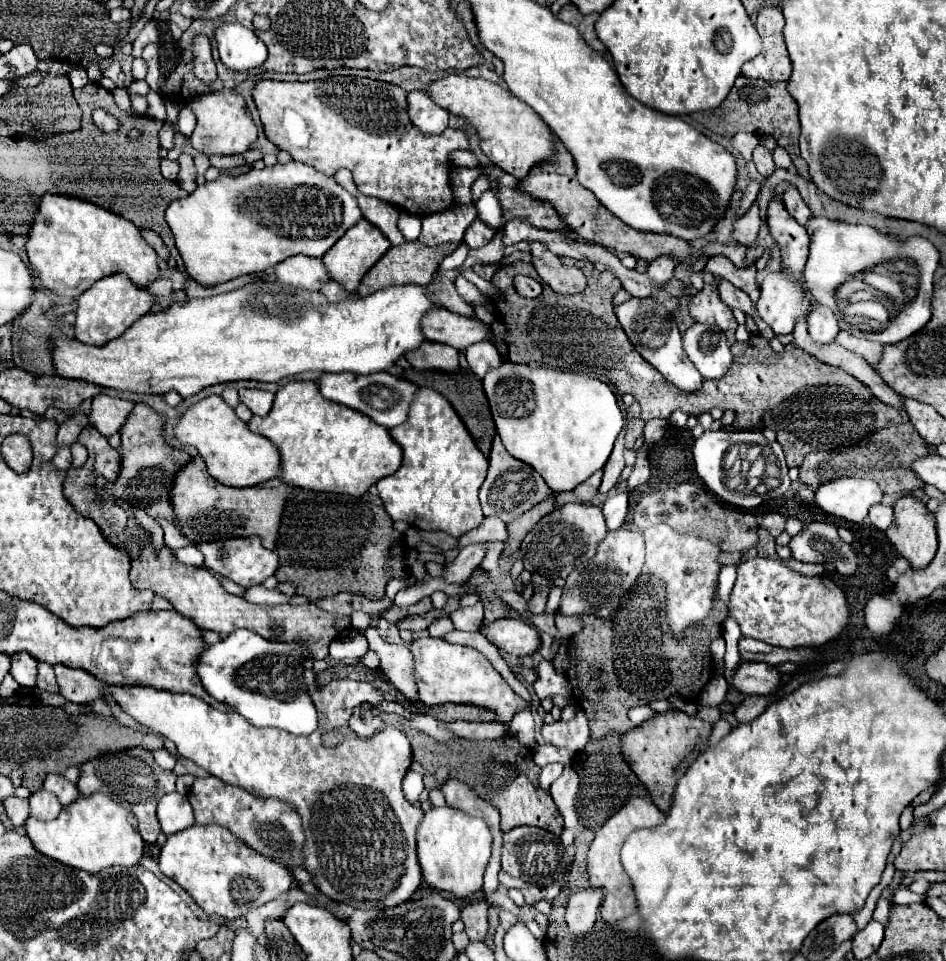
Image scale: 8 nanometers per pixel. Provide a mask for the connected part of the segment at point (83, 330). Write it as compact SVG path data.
M124 273L108 275L92 285L92 289L84 291L78 297L78 311L76 311L76 325L74 325L74 337L88 345L104 345L116 337L120 337L136 319L146 315L152 305L154 297L146 293L144 287L134 285Z

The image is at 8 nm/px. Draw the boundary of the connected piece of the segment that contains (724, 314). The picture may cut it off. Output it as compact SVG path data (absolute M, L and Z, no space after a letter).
M704 273L704 289L698 291L696 295L690 295L688 299L688 311L690 317L698 323L708 323L708 325L718 325L728 339L728 345L732 345L734 339L734 331L738 327L732 311L728 305L724 305L718 297L718 285L724 277L712 275L712 273Z

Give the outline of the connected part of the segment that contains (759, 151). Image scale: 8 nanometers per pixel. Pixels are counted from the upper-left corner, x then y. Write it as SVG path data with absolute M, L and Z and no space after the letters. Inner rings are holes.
M758 145L754 149L752 161L754 161L754 165L756 165L756 169L758 169L758 173L762 177L770 177L774 173L774 169L776 169L776 165L772 161L772 153L768 149L764 149L764 145Z

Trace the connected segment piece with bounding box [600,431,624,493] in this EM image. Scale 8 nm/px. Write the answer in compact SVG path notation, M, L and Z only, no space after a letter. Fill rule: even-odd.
M624 431L618 435L618 439L614 443L614 451L612 451L608 463L604 465L604 477L602 477L600 493L608 493L612 487L616 487L622 469L624 469Z

